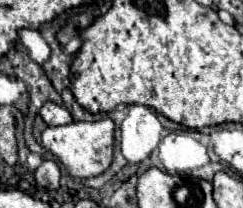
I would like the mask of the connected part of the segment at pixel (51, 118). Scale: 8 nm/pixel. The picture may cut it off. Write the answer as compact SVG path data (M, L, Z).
M46 102L42 108L40 108L40 116L44 118L44 122L48 126L64 126L64 124L70 124L72 122L72 116L70 112L64 108L64 106L58 106L54 102Z

